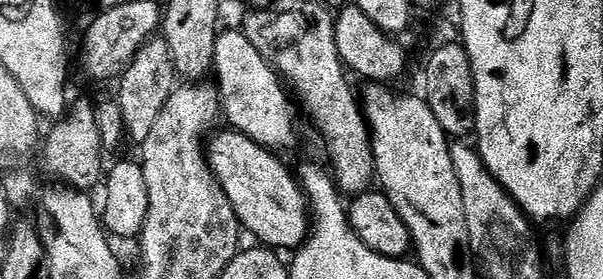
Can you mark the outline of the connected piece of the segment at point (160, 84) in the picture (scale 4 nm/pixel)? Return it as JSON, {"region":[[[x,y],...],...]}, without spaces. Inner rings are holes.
{"region":[[[155,36],[147,40],[145,46],[131,60],[130,66],[120,77],[119,100],[117,107],[122,110],[122,120],[126,124],[126,135],[136,145],[142,145],[148,137],[161,110],[170,96],[176,91],[177,73],[167,41],[163,36]]]}

